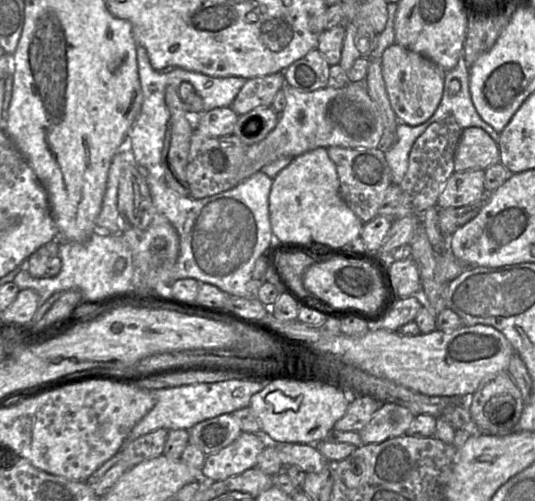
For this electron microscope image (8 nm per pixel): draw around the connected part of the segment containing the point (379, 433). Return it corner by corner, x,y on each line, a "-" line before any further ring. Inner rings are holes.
380,403
370,421
358,432
362,444
379,444
387,439
405,435
414,417
401,405

